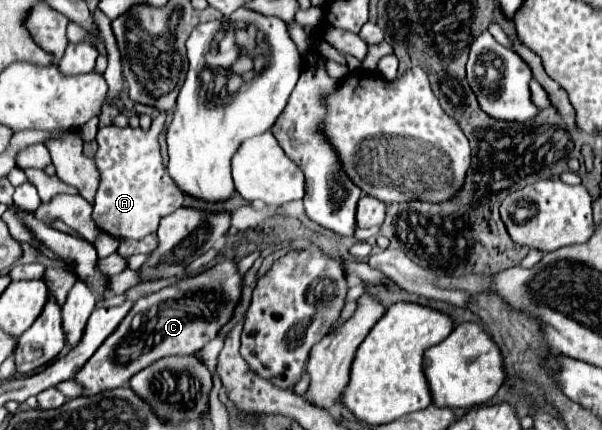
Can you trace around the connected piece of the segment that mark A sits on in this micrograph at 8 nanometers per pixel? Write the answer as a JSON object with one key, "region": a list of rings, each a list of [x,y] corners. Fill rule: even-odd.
{"region":[[[160,112],[157,118],[151,123],[149,130],[139,128],[117,128],[117,126],[105,126],[97,132],[97,152],[95,152],[95,166],[99,170],[99,188],[95,194],[95,202],[93,202],[93,222],[101,232],[107,232],[119,240],[141,240],[147,234],[157,230],[157,222],[171,214],[173,210],[177,210],[179,206],[183,206],[183,192],[177,190],[177,184],[173,182],[173,178],[167,174],[165,166],[163,166],[163,158],[161,158],[160,144],[158,137],[165,126],[167,114]],[[149,202],[153,208],[153,220],[149,220]]]}

